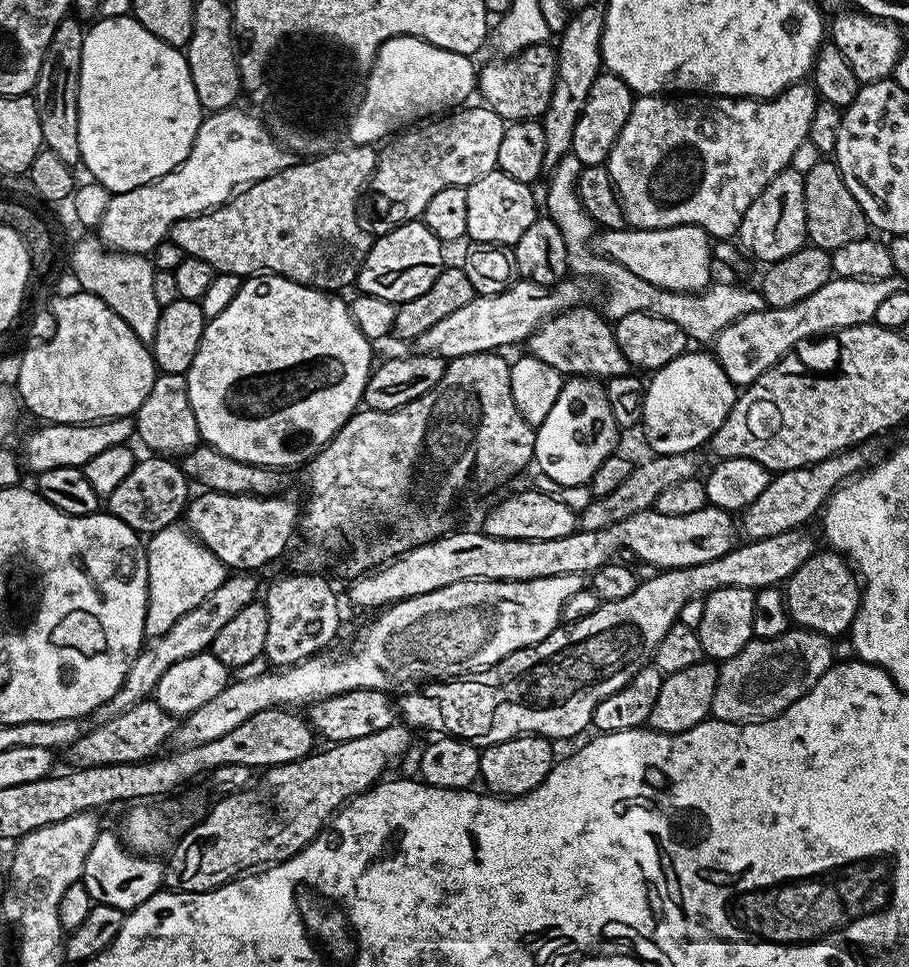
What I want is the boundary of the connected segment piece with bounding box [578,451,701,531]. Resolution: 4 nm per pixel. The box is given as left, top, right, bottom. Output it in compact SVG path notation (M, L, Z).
M699 451L683 452L682 454L662 453L653 455L652 460L633 463L630 475L610 494L589 499L578 512L578 528L582 531L606 530L615 523L622 522L639 512L649 511L655 505L658 494L677 482L686 482L686 478L696 476L700 468Z

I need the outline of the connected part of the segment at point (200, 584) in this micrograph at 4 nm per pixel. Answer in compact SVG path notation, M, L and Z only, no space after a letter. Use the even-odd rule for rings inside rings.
M180 526L163 528L151 533L146 540L148 553L148 605L144 619L144 635L148 638L162 636L186 610L194 610L202 598L214 594L222 586L226 569L224 563L201 540Z

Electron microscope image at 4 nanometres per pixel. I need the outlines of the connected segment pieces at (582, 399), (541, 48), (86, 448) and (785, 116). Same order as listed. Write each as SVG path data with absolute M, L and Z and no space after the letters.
M577 376L575 378L565 379L562 390L558 394L558 402L554 402L554 407L550 409L550 414L546 414L546 422L542 422L538 425L538 431L536 434L536 455L534 457L535 467L540 467L547 479L555 482L557 485L564 486L569 482L572 484L584 484L591 481L594 470L598 470L598 466L602 466L602 462L608 456L613 455L614 449L612 448L616 444L616 435L618 435L618 429L614 422L614 414L610 414L610 402L606 398L604 393L604 384L599 379L589 378L586 376Z
M548 42L519 49L516 56L492 60L478 72L478 96L506 122L540 120L550 104L556 81L556 48Z
M119 416L113 420L98 420L90 424L45 423L37 432L32 432L25 438L22 464L27 471L29 468L32 474L54 470L58 466L83 468L84 464L97 454L103 454L114 446L128 444L133 439L135 430L136 421L132 416Z
M801 82L798 84L791 84L785 92L780 92L778 95L771 98L757 98L754 96L717 96L715 94L640 94L633 99L632 109L630 110L630 118L626 118L626 126L622 126L622 134L618 134L618 138L614 142L614 146L610 150L606 161L606 167L612 184L616 188L616 193L620 199L620 204L624 208L624 219L631 227L634 228L673 228L674 226L698 226L703 232L707 232L712 238L732 238L740 231L740 223L746 214L746 210L750 210L750 202L754 202L754 198L758 198L758 194L762 194L762 190L766 190L773 178L780 172L791 165L794 158L794 150L798 150L798 146L802 146L802 142L808 139L808 131L810 130L810 118L814 118L814 110L818 103L818 97L815 87L811 83Z

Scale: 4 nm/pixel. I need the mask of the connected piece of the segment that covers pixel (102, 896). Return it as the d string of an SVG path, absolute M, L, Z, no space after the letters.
M101 830L98 838L94 838L94 846L90 846L90 854L86 854L82 883L97 904L118 906L125 914L133 908L142 906L146 898L161 891L164 882L165 865L159 859L147 855L137 855L125 847L123 839L114 831Z

